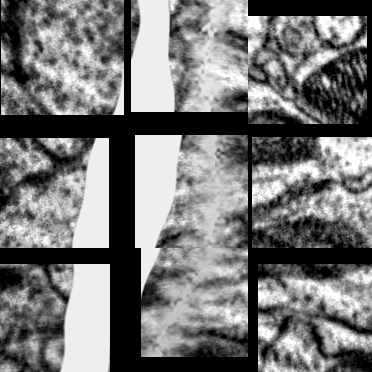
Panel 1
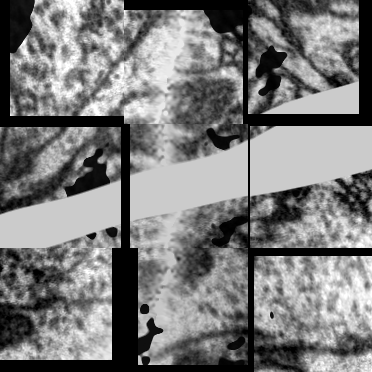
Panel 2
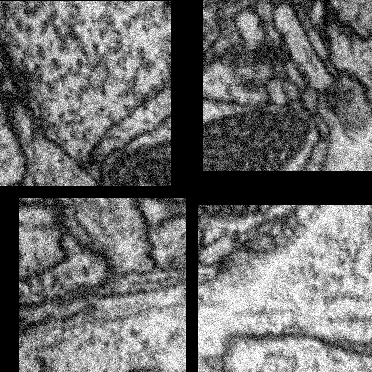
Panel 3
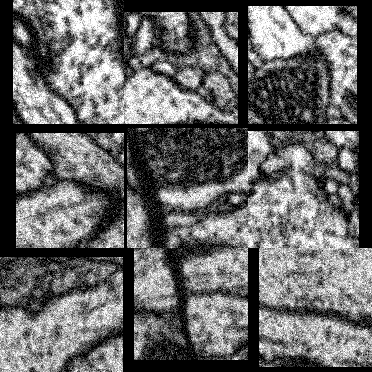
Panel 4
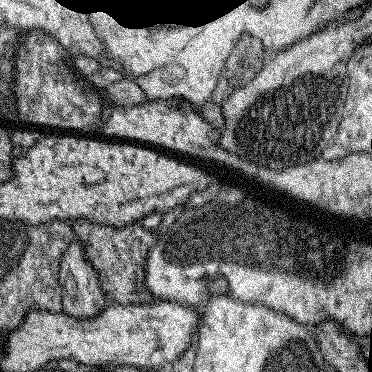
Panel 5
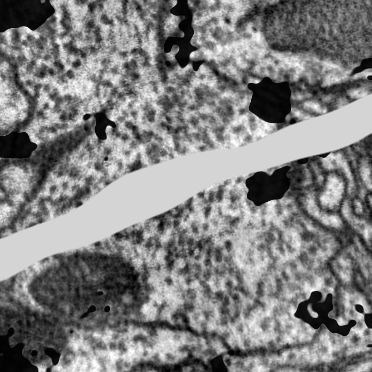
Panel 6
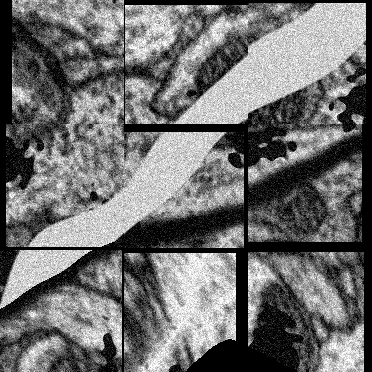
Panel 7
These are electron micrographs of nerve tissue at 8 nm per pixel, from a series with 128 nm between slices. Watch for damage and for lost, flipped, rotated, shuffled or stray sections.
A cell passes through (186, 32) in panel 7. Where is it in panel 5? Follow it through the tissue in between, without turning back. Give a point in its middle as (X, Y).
(245, 62)

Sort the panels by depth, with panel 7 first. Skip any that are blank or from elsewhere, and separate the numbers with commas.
7, 5, 1, 4, 3, 2, 6

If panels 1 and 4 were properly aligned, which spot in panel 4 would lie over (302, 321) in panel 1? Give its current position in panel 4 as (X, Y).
(243, 309)

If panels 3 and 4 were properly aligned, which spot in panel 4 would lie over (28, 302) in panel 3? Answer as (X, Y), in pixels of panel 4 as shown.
(11, 289)

